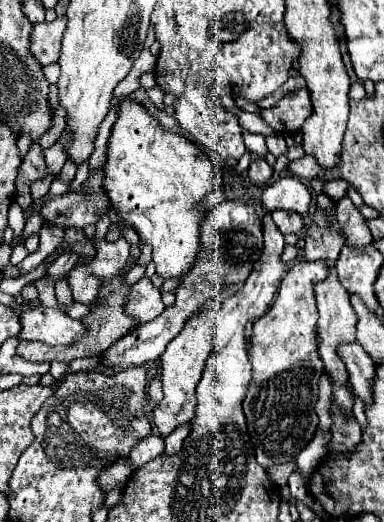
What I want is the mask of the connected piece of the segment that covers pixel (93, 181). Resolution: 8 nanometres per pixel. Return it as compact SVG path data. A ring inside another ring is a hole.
M103 166L91 170L89 178L85 180L79 192L67 192L61 198L49 200L43 206L41 216L61 228L69 226L85 228L89 224L97 224L101 216L113 212L111 200L103 188L103 180L105 180Z

